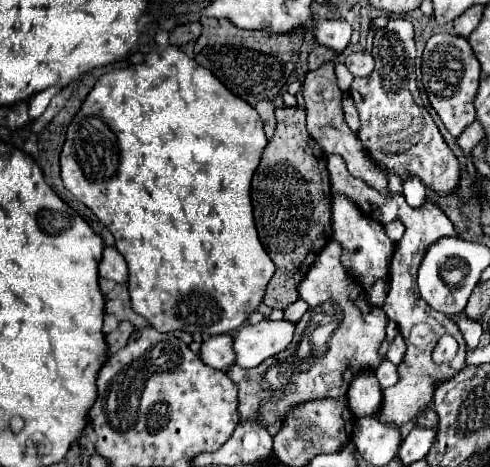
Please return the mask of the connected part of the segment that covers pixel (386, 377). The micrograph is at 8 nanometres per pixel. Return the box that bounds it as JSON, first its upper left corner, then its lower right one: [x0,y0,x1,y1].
[375,360,399,388]

